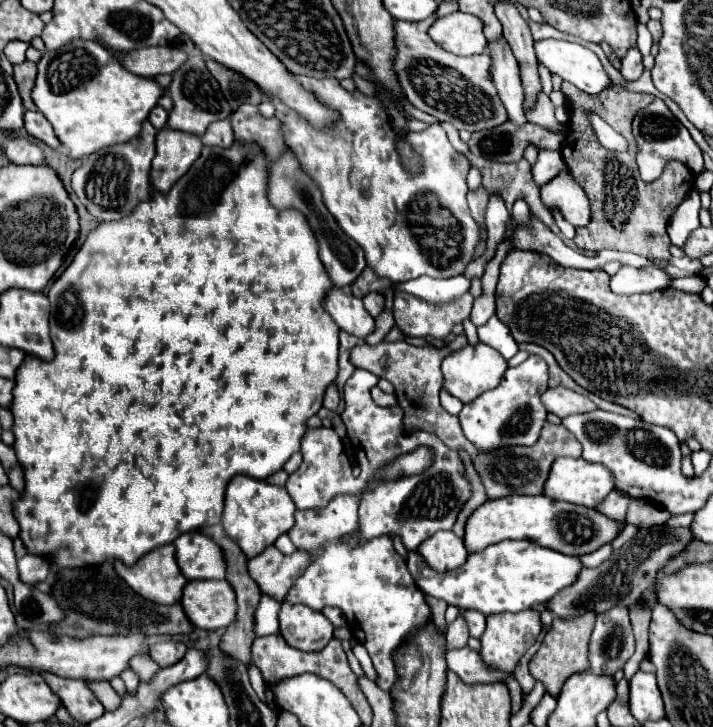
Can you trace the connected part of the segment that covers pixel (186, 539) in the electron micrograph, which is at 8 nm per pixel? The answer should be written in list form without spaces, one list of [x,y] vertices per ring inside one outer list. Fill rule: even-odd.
[[[189,532],[179,536],[173,544],[177,564],[187,580],[225,578],[225,558],[221,556],[221,548],[217,548],[213,538],[205,536],[203,532]]]

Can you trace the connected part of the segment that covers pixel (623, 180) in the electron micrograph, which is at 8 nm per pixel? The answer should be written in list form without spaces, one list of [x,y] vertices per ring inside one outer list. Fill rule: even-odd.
[[[563,82],[561,92],[569,98],[569,122],[567,122],[565,142],[561,146],[561,156],[569,168],[569,174],[585,190],[591,202],[591,222],[585,228],[587,232],[583,232],[583,228],[577,228],[577,236],[575,236],[577,248],[589,250],[589,252],[599,252],[605,248],[625,250],[625,252],[635,252],[639,256],[655,258],[655,260],[671,258],[669,254],[671,242],[665,228],[675,208],[691,192],[695,176],[685,164],[671,162],[669,164],[671,168],[665,168],[661,178],[657,178],[655,182],[641,180],[637,172],[637,162],[635,162],[637,144],[631,134],[631,122],[635,114],[653,102],[653,96],[629,92],[621,86],[613,86],[603,90],[597,96],[589,96],[581,92],[579,88],[573,88],[573,84],[569,82]],[[589,112],[599,114],[615,132],[627,138],[627,152],[609,152],[599,144],[593,132],[593,126],[589,124],[589,118],[587,118]]]

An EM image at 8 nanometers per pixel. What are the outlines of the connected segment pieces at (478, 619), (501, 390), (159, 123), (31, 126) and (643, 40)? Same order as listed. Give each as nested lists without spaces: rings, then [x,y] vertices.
[[[461,612],[465,622],[467,622],[467,628],[469,628],[469,634],[473,638],[479,638],[485,630],[485,616],[481,616],[481,612]]]
[[[529,356],[523,364],[507,368],[501,384],[495,390],[481,394],[479,398],[463,405],[458,414],[464,421],[465,436],[479,452],[491,452],[503,446],[533,446],[547,420],[547,412],[541,404],[541,392],[547,390],[547,364],[539,356]]]
[[[161,106],[153,108],[153,112],[149,114],[149,122],[153,124],[155,130],[161,130],[161,128],[167,124],[167,112],[165,112]]]
[[[25,112],[25,130],[39,138],[41,142],[45,142],[51,148],[59,148],[61,142],[57,140],[51,124],[45,120],[45,116],[41,116],[41,112]]]
[[[639,24],[639,38],[637,38],[637,46],[641,50],[643,56],[647,56],[651,52],[651,46],[653,46],[653,38],[651,38],[651,32],[647,30],[645,24]]]

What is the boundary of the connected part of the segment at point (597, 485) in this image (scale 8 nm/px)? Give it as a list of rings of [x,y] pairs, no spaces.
[[[557,458],[543,494],[595,508],[611,490],[615,490],[613,474],[603,464],[589,464],[583,458]]]

